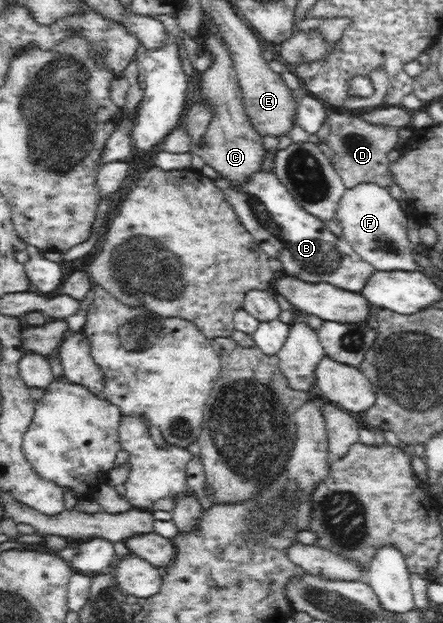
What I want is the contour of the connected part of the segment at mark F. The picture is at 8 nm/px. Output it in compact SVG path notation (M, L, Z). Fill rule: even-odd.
M363 182L346 189L337 203L335 218L342 226L341 237L376 271L422 270L411 255L414 247L407 237L407 215L386 187Z

